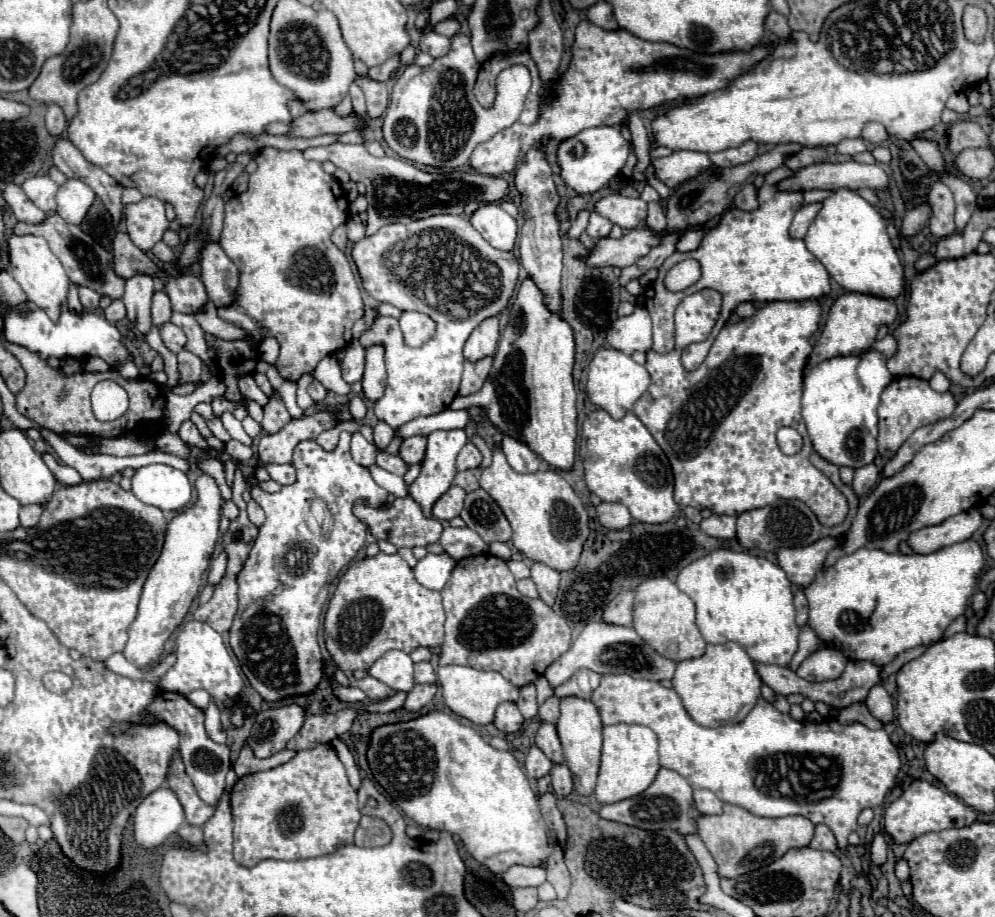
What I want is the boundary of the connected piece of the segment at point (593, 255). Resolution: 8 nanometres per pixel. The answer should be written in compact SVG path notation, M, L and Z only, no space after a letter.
M648 228L640 230L628 230L620 240L614 240L610 236L600 238L586 256L586 264L588 268L606 268L606 266L618 266L618 268L626 268L630 264L634 264L638 258L646 256L650 252L652 246L656 246L660 242L662 234L652 234Z

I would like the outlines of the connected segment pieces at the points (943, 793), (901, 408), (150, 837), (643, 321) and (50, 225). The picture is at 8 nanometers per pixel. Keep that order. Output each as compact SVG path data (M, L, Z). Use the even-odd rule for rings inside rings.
M916 780L910 784L908 790L902 792L902 796L898 796L884 814L884 830L892 836L892 840L896 844L908 844L914 838L928 834L928 832L938 832L938 830L946 830L946 828L962 828L962 826L970 826L974 824L978 818L976 810L966 806L958 796L950 794L944 788L938 788L926 780Z
M900 376L894 378L882 392L882 400L878 406L878 454L884 458L892 458L896 450L902 446L902 442L920 426L940 422L948 418L956 408L954 394L948 392L934 392L926 380L914 378L914 376Z
M158 788L134 812L134 838L142 848L156 848L184 822L184 808L170 788Z
M636 306L630 316L618 318L612 328L608 330L608 342L612 348L634 354L636 350L650 350L652 348L652 322L648 310L644 306Z
M50 214L42 224L24 224L18 222L14 228L16 234L34 234L34 236L42 236L50 250L54 252L54 256L60 260L60 264L64 266L68 278L78 284L78 286L88 286L96 292L100 292L102 296L110 296L110 298L122 298L124 294L124 284L126 280L116 276L114 268L112 268L112 252L108 252L104 246L100 246L90 234L82 232L80 226L72 226L68 222L64 222L58 214Z

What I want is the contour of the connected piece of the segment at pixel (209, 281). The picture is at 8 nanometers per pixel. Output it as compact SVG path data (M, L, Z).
M206 240L202 248L200 266L202 266L200 278L206 286L208 298L216 306L232 304L238 286L238 268L232 264L232 260L226 256L218 242Z

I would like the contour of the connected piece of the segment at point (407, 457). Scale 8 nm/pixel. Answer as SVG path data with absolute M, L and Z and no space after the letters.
M412 436L412 438L402 440L398 456L408 466L412 466L412 464L420 464L424 460L424 452L426 452L426 438L424 436Z

